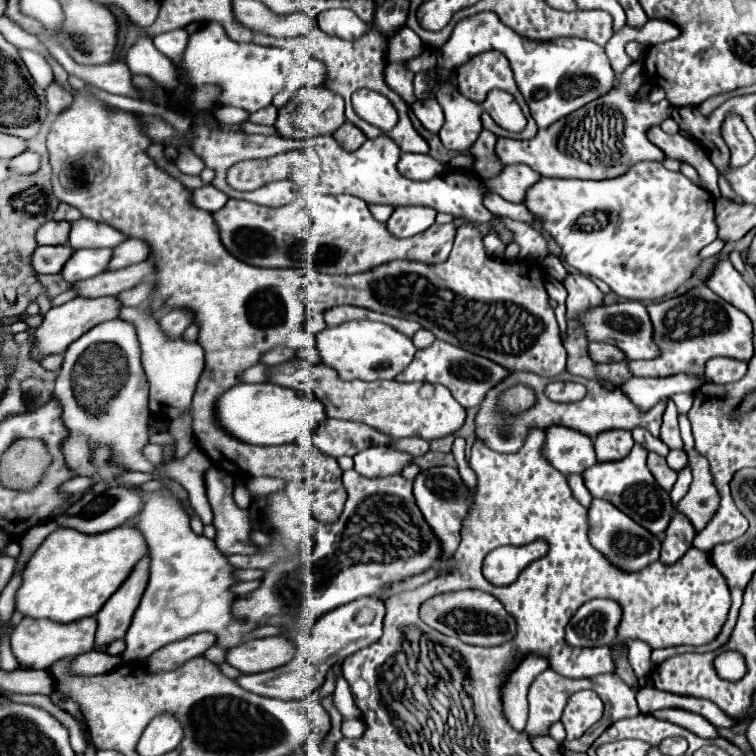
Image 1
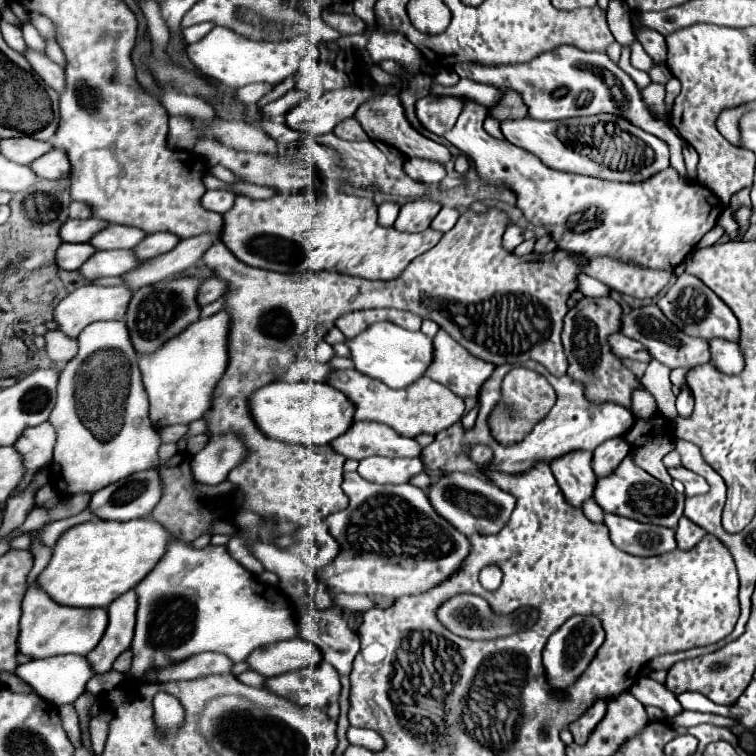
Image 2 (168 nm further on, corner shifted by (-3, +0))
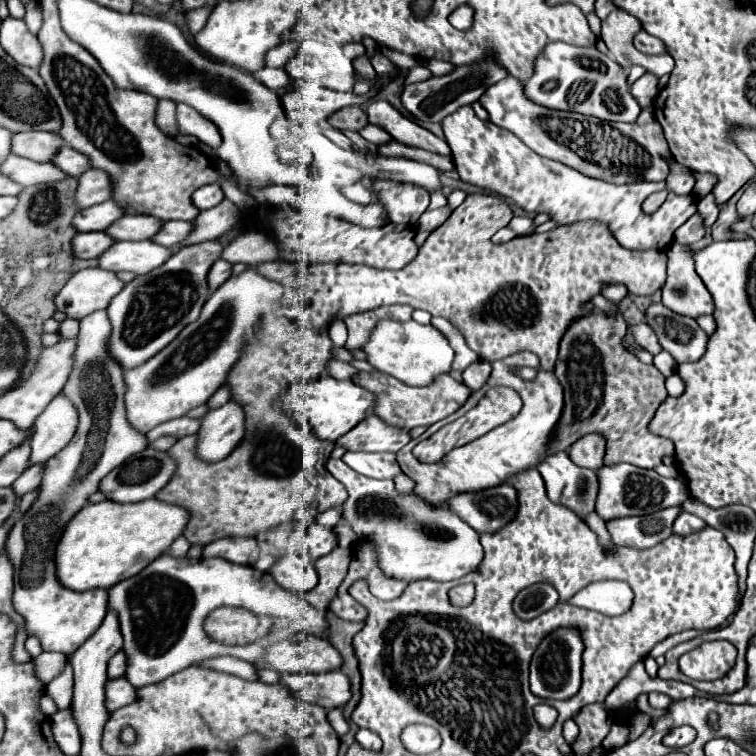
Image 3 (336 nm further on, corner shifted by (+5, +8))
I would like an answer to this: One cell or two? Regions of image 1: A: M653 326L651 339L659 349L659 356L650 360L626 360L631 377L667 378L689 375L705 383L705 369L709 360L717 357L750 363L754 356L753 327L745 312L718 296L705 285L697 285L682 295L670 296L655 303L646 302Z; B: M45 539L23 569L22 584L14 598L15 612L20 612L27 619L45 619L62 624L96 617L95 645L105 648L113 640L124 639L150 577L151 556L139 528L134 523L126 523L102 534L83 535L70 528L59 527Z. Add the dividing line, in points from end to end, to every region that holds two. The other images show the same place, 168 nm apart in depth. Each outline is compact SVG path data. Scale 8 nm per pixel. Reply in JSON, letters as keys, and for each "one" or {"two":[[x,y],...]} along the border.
{"A":"one","B":{"two":[[147,551],[134,564],[131,571],[109,596],[95,616]]}}

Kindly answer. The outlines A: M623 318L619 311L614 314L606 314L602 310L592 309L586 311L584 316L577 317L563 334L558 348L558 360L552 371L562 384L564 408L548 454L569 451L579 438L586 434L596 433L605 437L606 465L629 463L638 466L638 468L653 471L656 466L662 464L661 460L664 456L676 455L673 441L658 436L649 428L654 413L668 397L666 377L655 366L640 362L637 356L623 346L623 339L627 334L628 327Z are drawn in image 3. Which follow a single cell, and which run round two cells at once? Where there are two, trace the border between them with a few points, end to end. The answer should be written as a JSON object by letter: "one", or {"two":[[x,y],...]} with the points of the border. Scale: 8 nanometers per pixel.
{"A":"one"}

